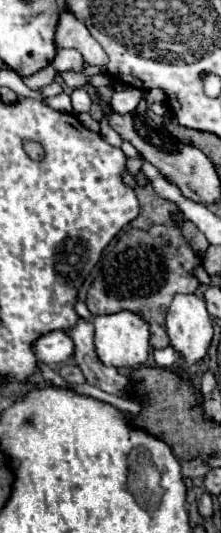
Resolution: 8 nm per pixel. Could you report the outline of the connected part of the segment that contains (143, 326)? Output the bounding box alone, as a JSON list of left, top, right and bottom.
[75,300,151,368]

